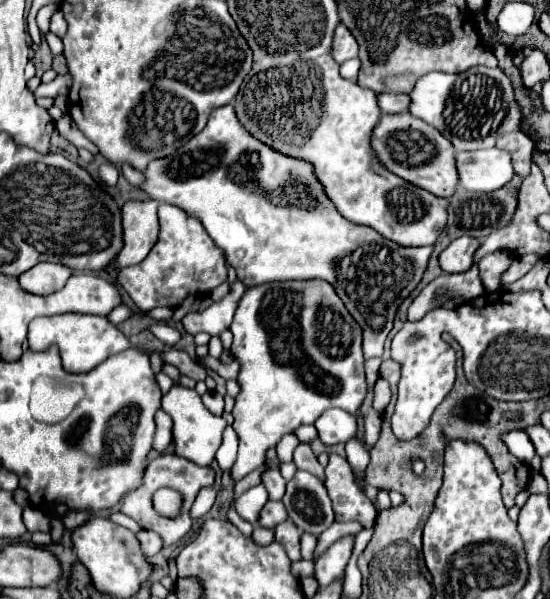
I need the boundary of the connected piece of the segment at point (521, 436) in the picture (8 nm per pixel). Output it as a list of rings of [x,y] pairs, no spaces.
[[[508,432],[508,434],[504,434],[504,442],[506,442],[506,446],[508,446],[508,450],[516,456],[516,458],[520,458],[522,462],[530,462],[532,458],[534,458],[534,446],[532,446],[532,440],[528,438],[528,434],[526,432]]]

